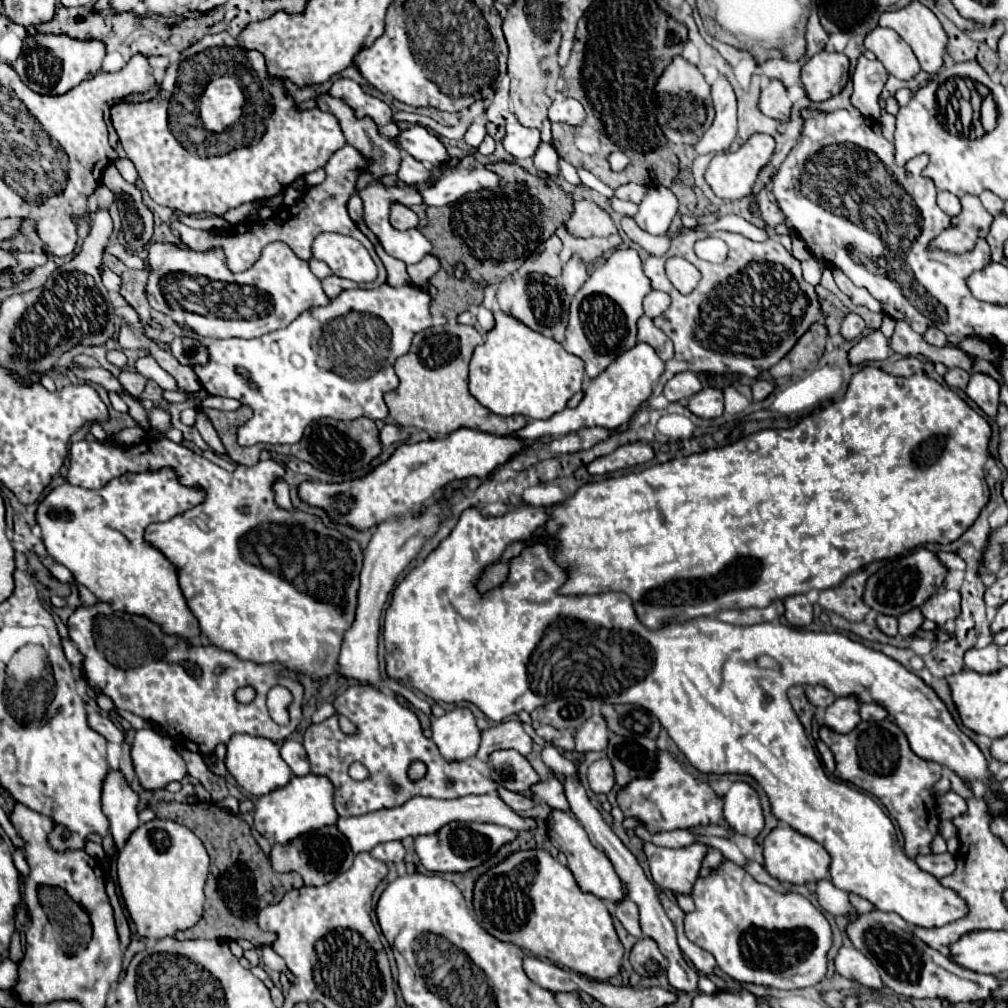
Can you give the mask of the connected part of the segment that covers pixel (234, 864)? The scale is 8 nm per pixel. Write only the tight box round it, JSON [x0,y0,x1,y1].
[150,801,302,947]

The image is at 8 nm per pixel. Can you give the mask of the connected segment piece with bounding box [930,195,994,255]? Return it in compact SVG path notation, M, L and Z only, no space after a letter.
M964 195L960 215L952 217L952 225L936 235L936 239L932 239L930 249L948 251L954 255L972 251L976 239L984 239L988 235L992 221L994 217L982 207L978 197Z

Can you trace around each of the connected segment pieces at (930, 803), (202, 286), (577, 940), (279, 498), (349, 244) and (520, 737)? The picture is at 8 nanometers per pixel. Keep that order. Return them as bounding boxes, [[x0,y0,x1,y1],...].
[[820,721,942,857],[144,241,330,337],[472,849,624,981],[272,479,292,511],[312,233,376,283],[476,719,532,761]]

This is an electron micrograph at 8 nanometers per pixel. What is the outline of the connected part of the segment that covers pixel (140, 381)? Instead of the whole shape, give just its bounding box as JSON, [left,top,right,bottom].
[118,373,148,395]

